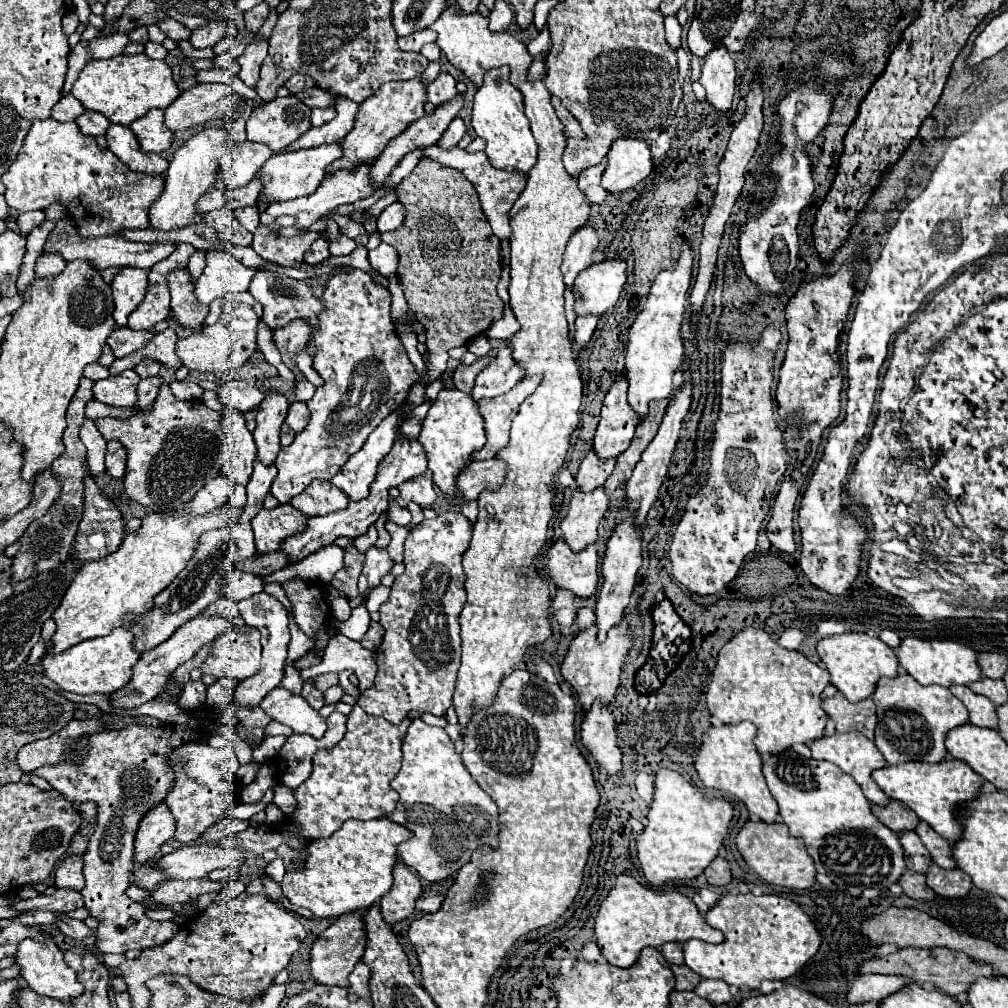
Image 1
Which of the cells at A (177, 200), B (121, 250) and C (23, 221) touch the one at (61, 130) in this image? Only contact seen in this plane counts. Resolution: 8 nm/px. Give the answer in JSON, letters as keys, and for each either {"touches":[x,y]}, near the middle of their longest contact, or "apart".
{"A":{"touches":[156,200]},"B":{"touches":[87,237]},"C":{"touches":[31,210]}}

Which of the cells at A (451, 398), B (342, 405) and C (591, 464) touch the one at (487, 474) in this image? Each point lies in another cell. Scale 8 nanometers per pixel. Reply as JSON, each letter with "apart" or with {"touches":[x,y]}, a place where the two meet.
{"A":{"touches":[457,477]},"B":"apart","C":"apart"}

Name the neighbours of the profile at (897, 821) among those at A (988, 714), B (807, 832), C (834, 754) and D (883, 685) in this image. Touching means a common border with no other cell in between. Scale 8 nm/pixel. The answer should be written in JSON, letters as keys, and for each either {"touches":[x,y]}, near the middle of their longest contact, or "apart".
{"A":"apart","B":{"touches":[880,820]},"C":{"touches":[880,804]},"D":"apart"}

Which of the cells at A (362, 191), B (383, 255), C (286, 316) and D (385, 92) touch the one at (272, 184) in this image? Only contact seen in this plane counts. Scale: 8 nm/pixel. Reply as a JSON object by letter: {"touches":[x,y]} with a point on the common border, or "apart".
{"A":{"touches":[299,197]},"B":"apart","C":"apart","D":{"touches":[335,159]}}

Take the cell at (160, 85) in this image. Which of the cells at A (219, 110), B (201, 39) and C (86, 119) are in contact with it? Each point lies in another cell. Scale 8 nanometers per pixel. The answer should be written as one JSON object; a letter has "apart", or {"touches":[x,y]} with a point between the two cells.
{"A":{"touches":[172,102]},"B":"apart","C":{"touches":[100,113]}}

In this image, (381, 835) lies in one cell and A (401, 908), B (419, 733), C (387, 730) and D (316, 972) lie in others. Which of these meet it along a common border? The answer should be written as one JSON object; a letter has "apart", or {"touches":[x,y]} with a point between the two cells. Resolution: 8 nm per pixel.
{"A":{"touches":[392,881]},"B":{"touches":[403,841]},"C":{"touches":[340,827]},"D":{"touches":[346,913]}}

